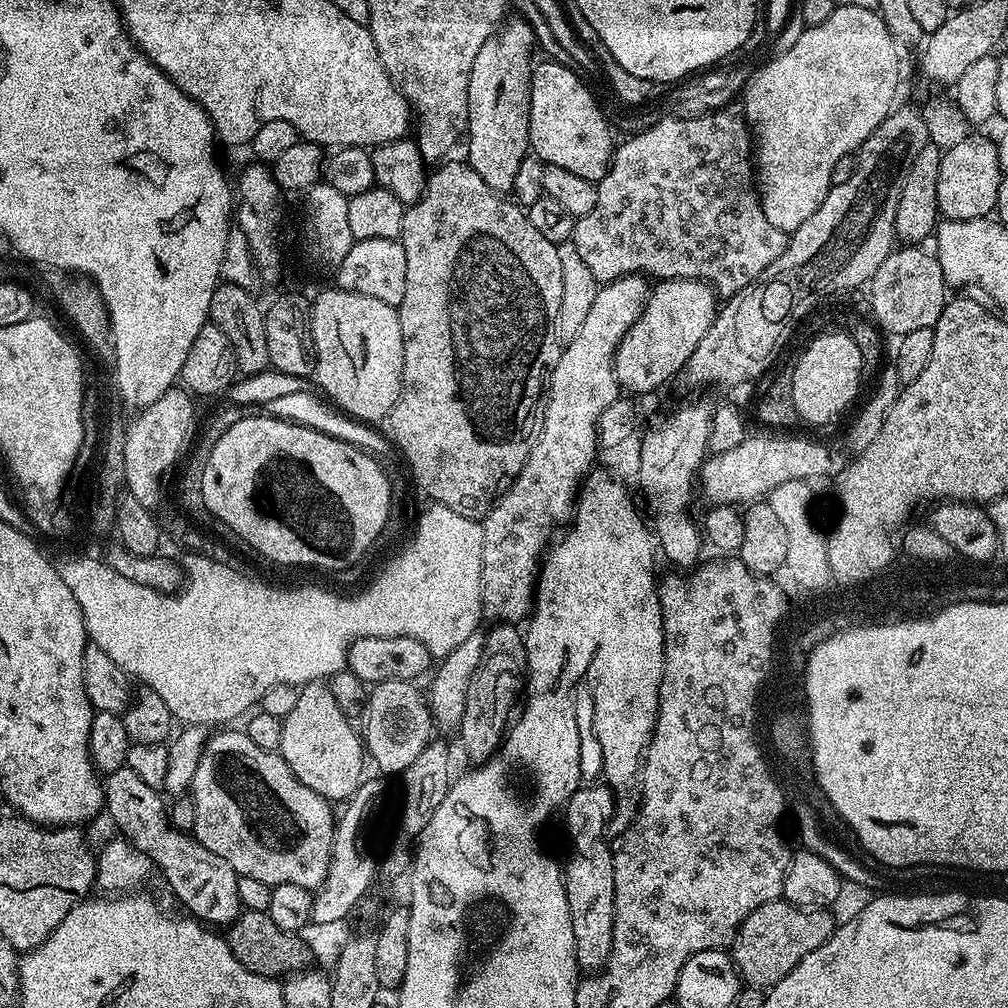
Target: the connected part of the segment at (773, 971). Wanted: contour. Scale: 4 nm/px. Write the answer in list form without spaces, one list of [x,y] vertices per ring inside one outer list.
[[[783,898],[758,906],[758,910],[742,922],[730,945],[730,955],[741,981],[754,988],[773,988],[779,980],[786,978],[786,974],[790,974],[790,970],[794,970],[794,966],[798,966],[802,958],[806,958],[806,954],[818,950],[818,946],[831,938],[834,923],[830,913],[822,908],[795,908]]]

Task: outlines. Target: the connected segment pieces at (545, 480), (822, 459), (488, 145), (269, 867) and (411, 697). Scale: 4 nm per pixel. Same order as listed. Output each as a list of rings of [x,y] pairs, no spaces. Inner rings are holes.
[[[629,274],[611,280],[608,284],[600,284],[590,311],[587,312],[582,326],[578,326],[578,334],[574,334],[572,341],[560,349],[558,362],[552,367],[546,381],[546,399],[542,404],[544,418],[540,422],[536,441],[532,444],[518,478],[501,494],[496,505],[482,521],[484,533],[480,607],[485,621],[520,622],[531,613],[542,557],[557,529],[571,521],[582,481],[593,467],[592,459],[595,458],[596,452],[598,453],[598,418],[602,418],[602,410],[606,410],[610,402],[619,400],[622,396],[620,383],[616,381],[616,348],[630,330],[630,326],[642,314],[648,302],[649,291],[649,281],[640,274]]]
[[[792,434],[749,435],[734,450],[709,455],[700,466],[699,483],[704,488],[704,496],[709,505],[731,504],[744,506],[749,502],[767,497],[776,486],[795,480],[807,481],[810,476],[828,476],[839,473],[842,460],[832,456],[824,444],[816,440],[807,440],[804,436]],[[832,472],[832,473],[831,473]]]
[[[505,19],[497,28],[496,32],[484,43],[478,50],[478,56],[474,58],[474,66],[470,70],[470,82],[468,83],[468,126],[466,129],[466,144],[468,140],[468,156],[466,162],[474,170],[478,170],[478,175],[482,177],[482,182],[490,186],[495,192],[501,194],[511,193],[514,186],[514,177],[518,175],[518,166],[522,166],[525,156],[529,155],[530,145],[528,143],[528,131],[530,130],[530,86],[532,85],[532,69],[534,59],[532,60],[532,28],[524,20]]]
[[[216,730],[209,735],[208,745],[202,750],[202,758],[198,762],[198,770],[194,770],[190,795],[194,802],[194,826],[192,827],[192,832],[196,840],[202,846],[206,846],[206,850],[214,850],[214,854],[218,854],[218,858],[226,858],[226,862],[230,862],[230,866],[237,876],[258,878],[258,882],[266,882],[271,885],[293,884],[294,886],[306,886],[313,890],[320,888],[330,870],[332,844],[336,841],[338,820],[337,817],[332,817],[333,805],[318,794],[314,794],[314,790],[310,790],[310,786],[302,786],[302,782],[298,782],[298,778],[290,770],[290,766],[284,761],[279,752],[267,752],[266,750],[261,750],[259,746],[254,746],[254,742],[250,742],[250,738],[242,730],[236,730],[236,732],[224,731],[228,730]]]
[[[395,680],[371,685],[364,711],[362,743],[367,755],[384,772],[402,774],[434,736],[434,721],[428,698],[410,680]]]

